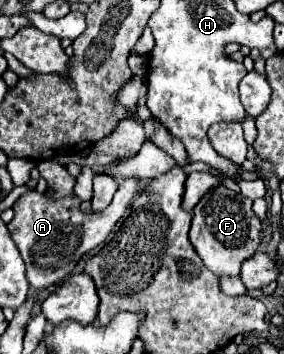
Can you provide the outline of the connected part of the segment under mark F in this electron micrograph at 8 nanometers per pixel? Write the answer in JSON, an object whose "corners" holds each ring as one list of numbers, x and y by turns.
{"corners":[[220,184,208,192,194,208,190,242,208,270,218,276,240,276,240,266,244,260,260,248,262,224,252,212,252,200,240,194,238,184]]}

